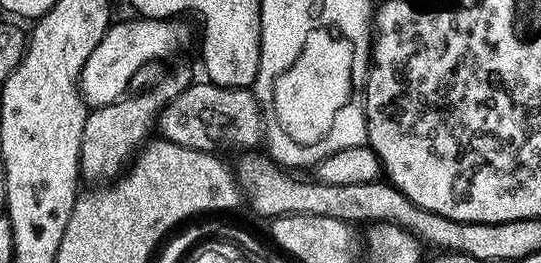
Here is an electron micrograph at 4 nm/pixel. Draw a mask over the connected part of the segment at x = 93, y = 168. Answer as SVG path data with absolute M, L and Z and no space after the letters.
M175 71L168 79L161 80L152 91L143 91L140 95L128 94L115 103L88 110L79 154L80 172L84 176L104 175L107 178L104 180L114 180L128 166L136 152L148 142L147 134L153 131L153 124L163 106L188 86L189 78L187 79L186 73Z

